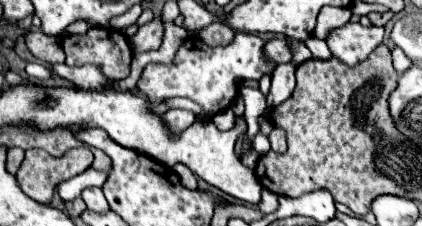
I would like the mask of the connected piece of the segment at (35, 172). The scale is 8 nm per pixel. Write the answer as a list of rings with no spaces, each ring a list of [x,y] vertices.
[[[88,148],[68,150],[62,158],[54,158],[48,152],[44,152],[44,150],[26,150],[26,158],[24,158],[22,166],[16,172],[16,180],[18,180],[18,186],[22,188],[22,192],[26,196],[30,196],[36,202],[50,204],[52,196],[54,196],[54,188],[62,180],[68,180],[68,178],[72,178],[72,176],[88,170],[90,164],[92,164],[92,160],[94,160],[94,156],[92,156],[92,152]]]

